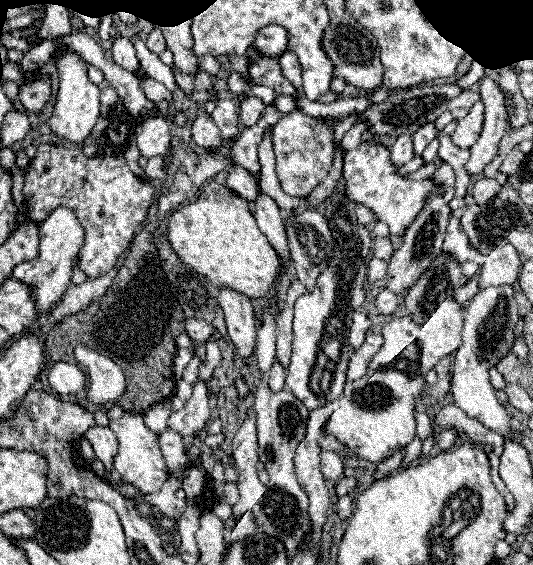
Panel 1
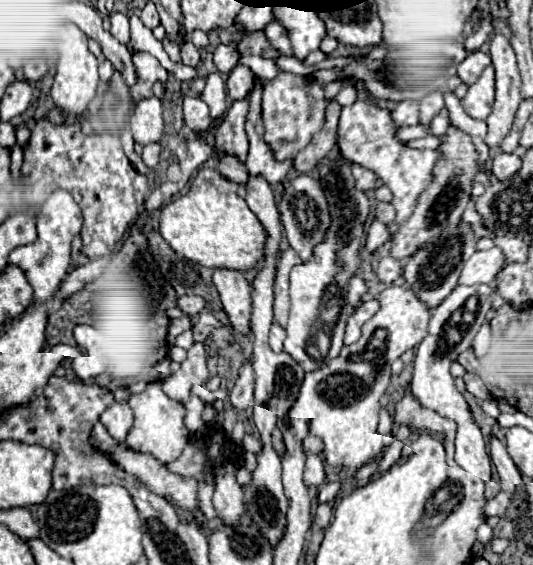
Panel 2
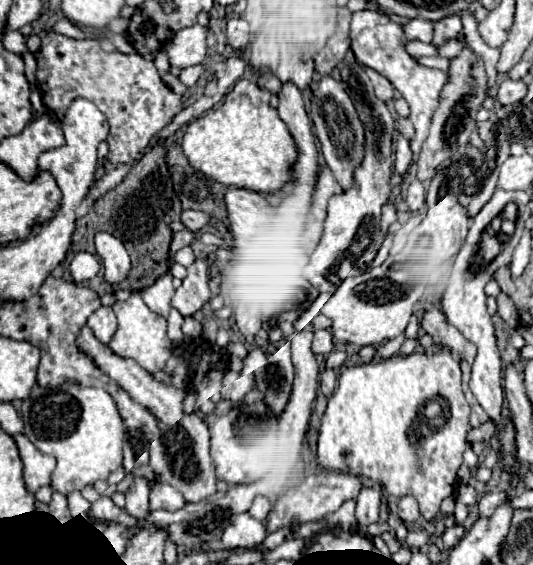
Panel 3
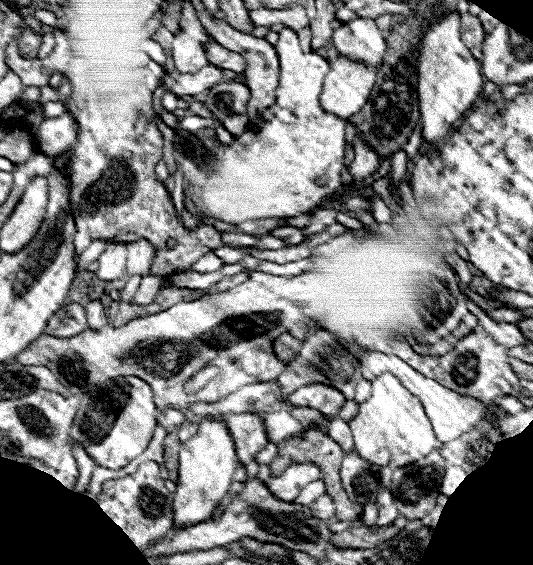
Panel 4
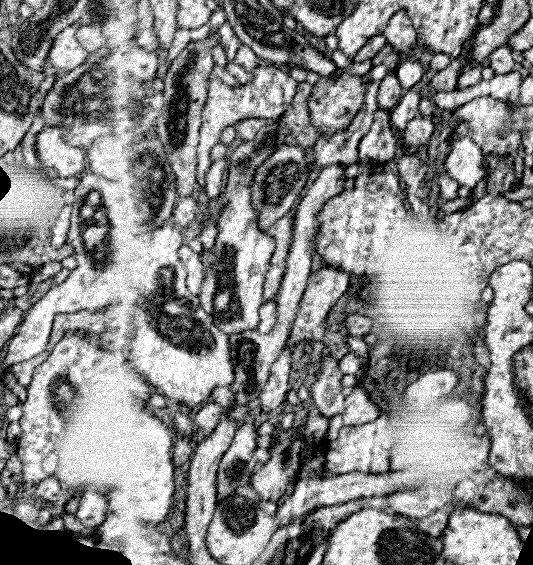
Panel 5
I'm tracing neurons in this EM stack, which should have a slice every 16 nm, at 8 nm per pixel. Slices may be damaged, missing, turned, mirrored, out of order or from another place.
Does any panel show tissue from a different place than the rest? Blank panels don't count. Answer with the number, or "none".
4

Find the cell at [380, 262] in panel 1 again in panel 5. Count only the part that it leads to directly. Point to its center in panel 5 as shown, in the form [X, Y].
[213, 178]

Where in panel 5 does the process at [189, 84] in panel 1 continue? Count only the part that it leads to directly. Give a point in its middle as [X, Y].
[470, 75]

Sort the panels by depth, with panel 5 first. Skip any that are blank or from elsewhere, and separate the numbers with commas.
5, 3, 2, 1

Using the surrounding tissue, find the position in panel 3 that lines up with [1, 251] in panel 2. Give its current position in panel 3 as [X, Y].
[30, 152]

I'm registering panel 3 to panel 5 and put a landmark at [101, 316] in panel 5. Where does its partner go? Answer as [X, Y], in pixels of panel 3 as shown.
[440, 326]

